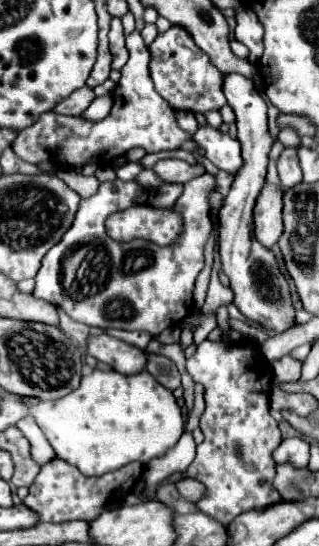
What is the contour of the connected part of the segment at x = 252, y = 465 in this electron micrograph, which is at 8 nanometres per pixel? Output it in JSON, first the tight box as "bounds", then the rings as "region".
{"bounds":[183,339,281,525],"region":[[[205,339],[197,353],[187,359],[187,371],[195,383],[203,385],[207,405],[201,415],[205,441],[197,445],[197,455],[183,473],[205,485],[205,497],[195,503],[197,509],[221,525],[229,525],[243,511],[281,501],[281,495],[273,489],[275,461],[271,453],[281,443],[281,431],[269,413],[273,373],[259,353],[259,345],[249,339],[231,345]]]}

